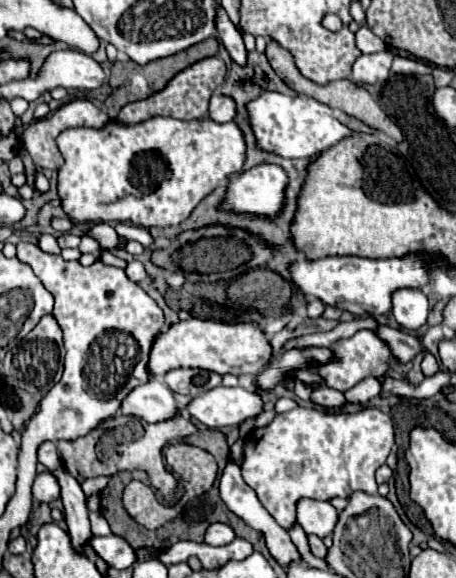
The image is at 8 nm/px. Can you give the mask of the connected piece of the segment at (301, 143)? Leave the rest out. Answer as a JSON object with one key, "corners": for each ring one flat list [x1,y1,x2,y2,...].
{"corners":[[263,91,257,99,251,99,247,103,247,121,255,133,255,147,259,151,275,153,285,159,313,157,351,135,351,131,333,117,327,105,311,97,289,97,277,91]]}

